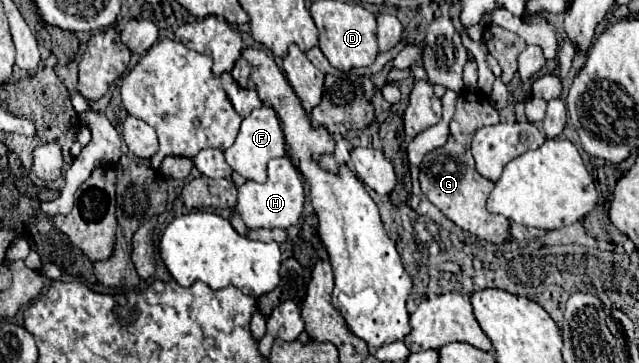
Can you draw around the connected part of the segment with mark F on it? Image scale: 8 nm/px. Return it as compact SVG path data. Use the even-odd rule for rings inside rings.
M262 105L262 107L254 109L254 111L242 121L242 127L240 127L240 133L238 133L234 145L224 151L226 163L228 163L236 173L240 173L244 179L258 181L258 183L264 183L264 181L266 181L266 163L268 163L270 159L282 157L282 155L286 155L284 133L282 133L282 127L280 127L280 121L278 121L274 109L268 107L268 105Z

